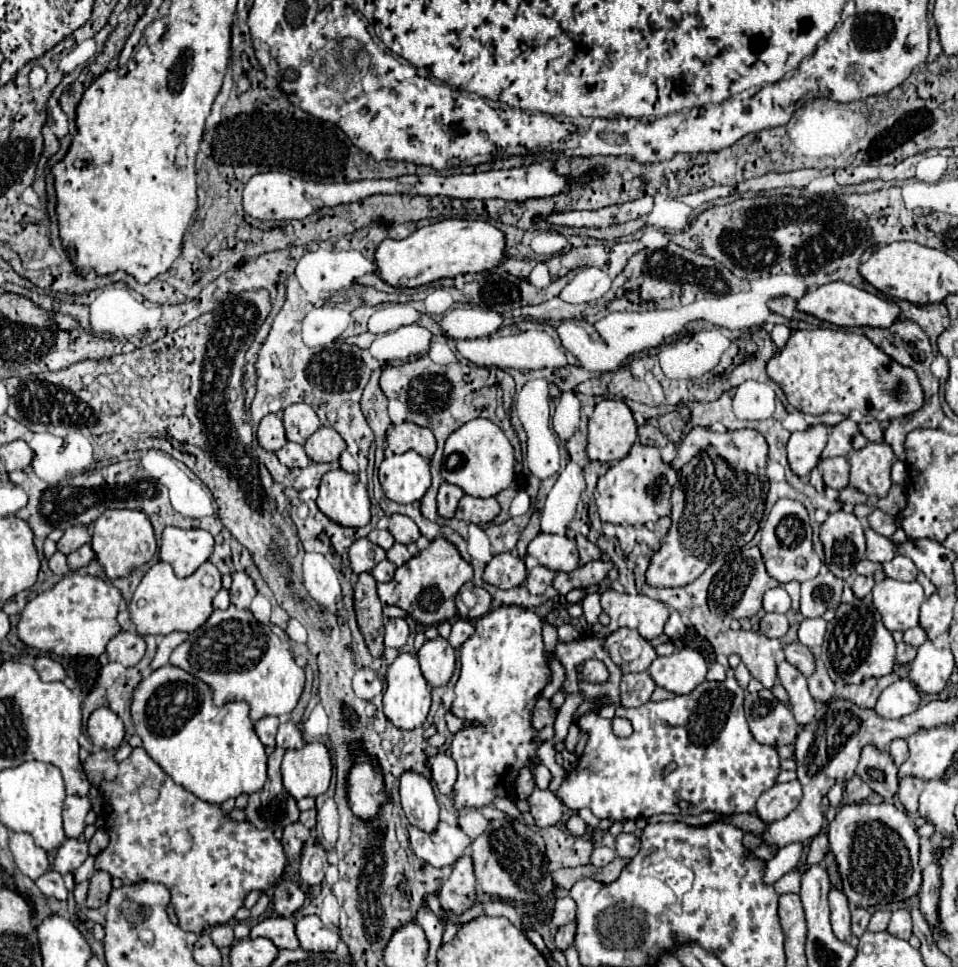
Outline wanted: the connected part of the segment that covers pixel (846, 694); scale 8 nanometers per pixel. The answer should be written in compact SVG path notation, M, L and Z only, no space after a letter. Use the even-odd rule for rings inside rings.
M890 673L890 675L882 677L882 679L866 679L860 685L846 685L840 691L840 697L854 703L854 705L858 705L858 707L862 707L862 709L874 709L880 693L888 685L892 685L896 679L898 679L898 675Z

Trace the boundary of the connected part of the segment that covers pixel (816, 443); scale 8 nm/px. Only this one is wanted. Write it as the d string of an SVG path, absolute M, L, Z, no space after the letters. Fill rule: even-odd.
M816 425L802 433L792 433L788 441L788 463L794 475L808 477L810 471L818 465L820 453L826 447L828 427Z

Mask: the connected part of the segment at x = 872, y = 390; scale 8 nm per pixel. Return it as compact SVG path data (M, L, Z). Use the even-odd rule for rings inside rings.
M834 329L794 331L786 347L768 361L768 375L780 385L790 405L810 415L860 411L878 421L892 421L916 413L924 405L924 391L916 371L890 359L860 333Z

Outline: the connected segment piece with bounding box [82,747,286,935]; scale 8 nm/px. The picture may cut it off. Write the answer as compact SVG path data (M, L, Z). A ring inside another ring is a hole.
M136 747L124 761L114 759L114 751L94 751L82 763L84 773L94 785L108 805L106 829L110 835L110 845L98 853L96 869L108 871L112 877L120 877L126 883L136 881L154 881L164 883L172 893L174 911L178 913L178 925L184 931L192 931L196 935L206 929L222 923L230 923L234 913L244 905L244 899L250 891L264 891L272 887L284 873L286 857L282 851L282 843L276 841L270 829L256 829L248 821L234 823L218 805L210 805L198 799L194 793L176 785L158 763L144 751L144 747ZM144 791L156 791L156 799L150 801ZM178 831L186 831L192 835L192 847L186 853L176 853L170 847L170 837Z

